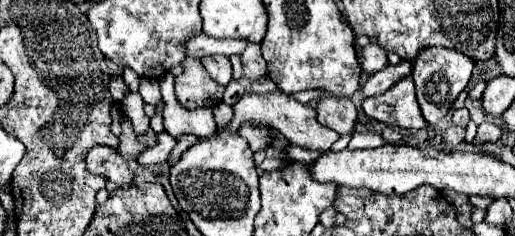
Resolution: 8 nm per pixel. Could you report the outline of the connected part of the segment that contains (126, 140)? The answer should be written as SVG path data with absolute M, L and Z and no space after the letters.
M126 121L122 123L122 133L119 136L118 147L116 147L116 153L122 155L126 161L132 161L138 157L138 153L146 147L146 145L154 145L156 139L154 139L154 133L148 131L144 137L136 137L132 133L132 125L128 125Z

